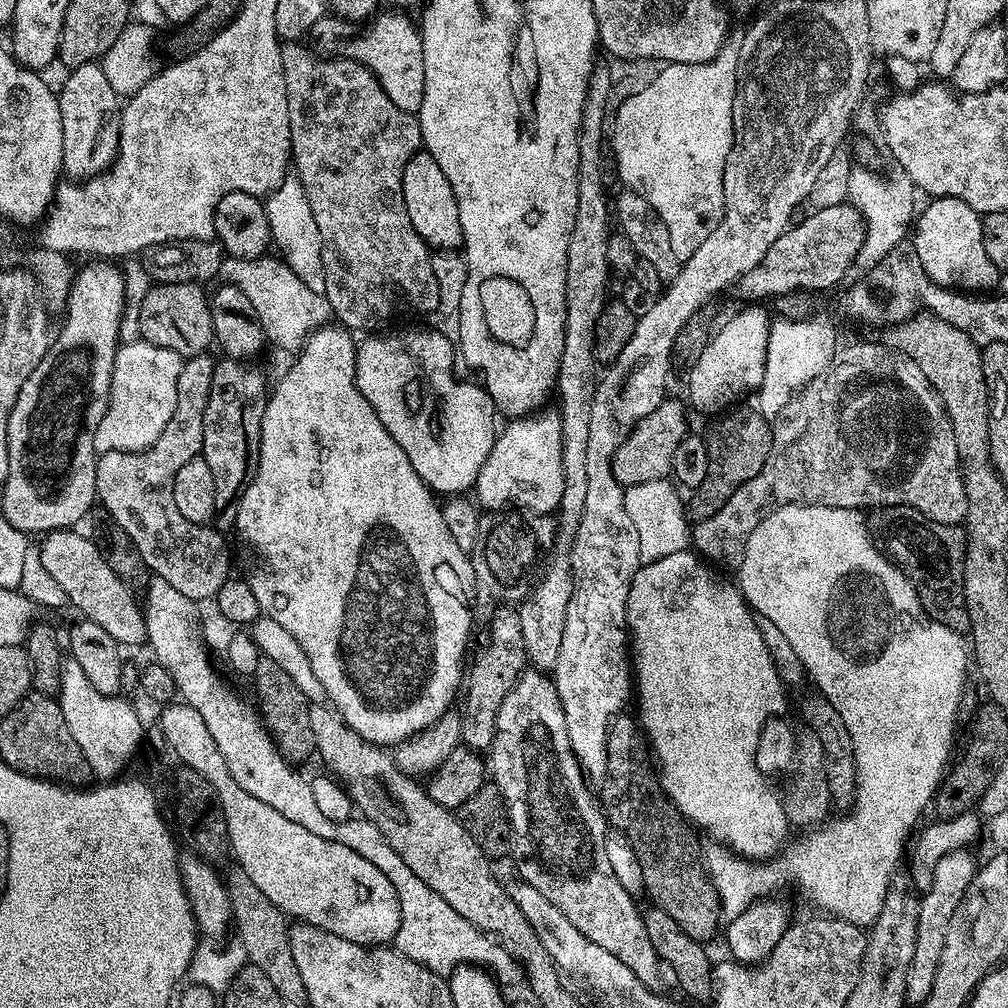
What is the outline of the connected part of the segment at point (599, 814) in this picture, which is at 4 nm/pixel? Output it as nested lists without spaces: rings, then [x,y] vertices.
[[[540,670],[521,672],[510,694],[506,694],[502,710],[498,710],[496,733],[490,749],[490,776],[502,794],[504,805],[508,808],[508,821],[512,823],[511,859],[516,859],[519,879],[534,886],[534,890],[539,890],[545,898],[550,898],[550,902],[554,902],[554,906],[558,906],[558,910],[562,910],[562,914],[566,914],[566,918],[570,918],[570,922],[574,922],[574,926],[578,926],[590,942],[598,942],[602,950],[610,950],[610,954],[630,966],[634,978],[656,986],[660,980],[662,961],[646,934],[641,909],[636,909],[637,901],[624,889],[622,882],[614,878],[614,870],[610,870],[604,841],[604,835],[610,828],[605,813],[593,789],[592,792],[588,789],[589,781],[570,746],[570,734],[566,734],[566,714],[562,714],[556,685],[544,676],[547,675]]]

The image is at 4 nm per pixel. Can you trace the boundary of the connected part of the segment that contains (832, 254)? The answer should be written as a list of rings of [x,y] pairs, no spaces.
[[[845,202],[843,204],[839,204],[838,206],[826,206],[825,208],[815,209],[811,213],[813,216],[808,216],[805,220],[797,219],[795,223],[789,226],[785,232],[781,235],[780,238],[772,246],[770,246],[770,250],[767,250],[766,256],[762,258],[760,262],[749,273],[745,276],[741,277],[739,280],[735,281],[734,291],[736,290],[737,294],[741,296],[742,299],[746,300],[744,302],[760,302],[763,301],[763,296],[772,296],[772,298],[779,298],[783,296],[787,296],[789,293],[799,293],[803,290],[805,293],[816,294],[816,292],[820,292],[823,288],[832,288],[836,283],[839,282],[840,279],[843,278],[844,275],[847,274],[848,271],[853,271],[854,265],[856,263],[856,259],[860,257],[860,251],[864,248],[866,243],[866,225],[864,223],[864,215],[860,211],[851,204],[851,202]]]

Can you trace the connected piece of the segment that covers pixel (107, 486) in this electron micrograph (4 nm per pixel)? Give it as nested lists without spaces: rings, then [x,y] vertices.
[[[208,354],[189,356],[180,365],[178,374],[178,402],[174,406],[174,414],[170,422],[166,422],[166,430],[158,434],[158,438],[143,452],[102,452],[96,461],[96,494],[99,503],[104,503],[103,511],[112,517],[112,521],[134,542],[138,554],[144,559],[149,573],[159,579],[170,582],[174,590],[186,594],[193,602],[211,601],[216,591],[230,578],[228,572],[228,548],[224,540],[215,532],[215,527],[207,524],[195,524],[182,518],[178,506],[174,506],[174,474],[190,462],[190,458],[201,455],[204,451],[202,442],[202,426],[206,402],[210,398],[212,385],[213,357]]]

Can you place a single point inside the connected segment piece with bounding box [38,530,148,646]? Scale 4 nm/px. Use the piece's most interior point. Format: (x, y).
(82, 574)

